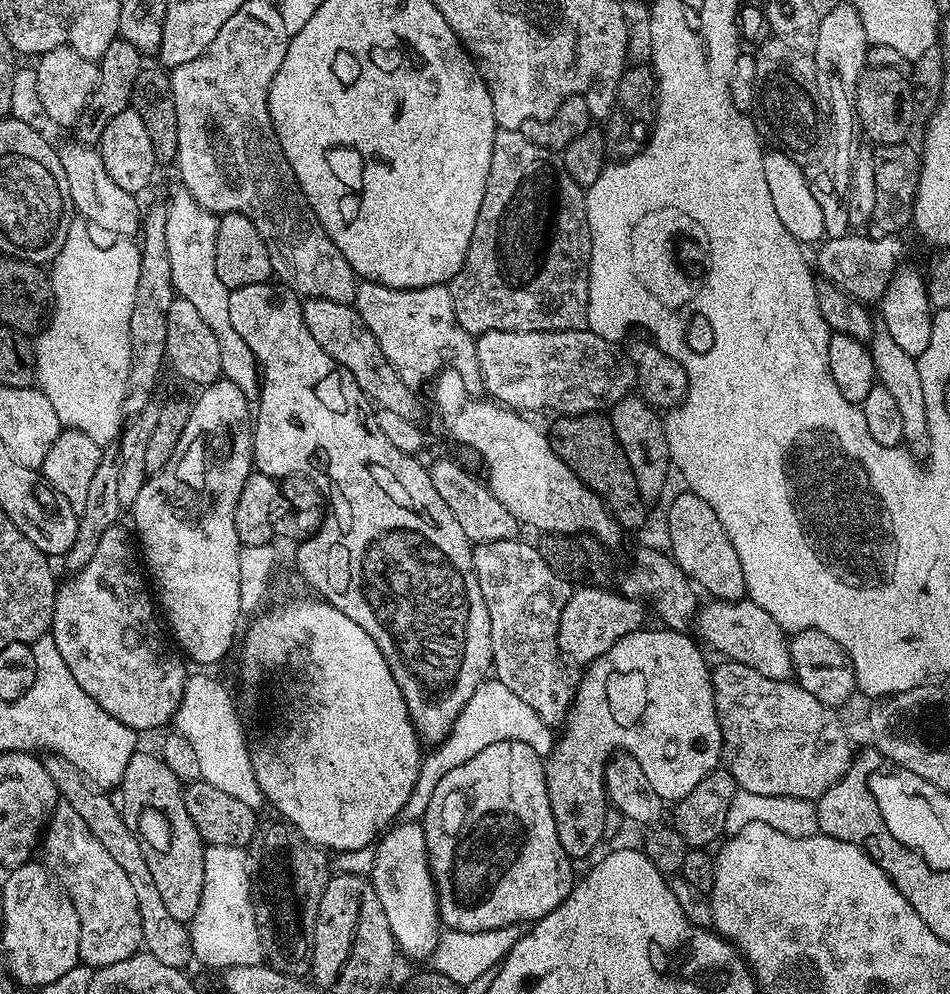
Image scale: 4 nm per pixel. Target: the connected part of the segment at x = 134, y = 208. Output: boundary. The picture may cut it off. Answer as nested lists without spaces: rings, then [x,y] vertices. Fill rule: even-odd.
[[[79,142],[59,145],[58,151],[62,170],[66,170],[66,196],[77,208],[79,215],[89,225],[101,228],[104,232],[117,232],[120,238],[132,238],[141,231],[142,209],[136,205],[137,197],[133,193],[122,190],[117,186],[114,178],[106,174],[106,166],[102,166],[102,158],[95,147]]]

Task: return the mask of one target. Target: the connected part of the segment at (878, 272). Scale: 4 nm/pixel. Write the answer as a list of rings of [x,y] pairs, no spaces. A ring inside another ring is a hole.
[[[864,234],[827,237],[816,248],[821,247],[816,252],[816,260],[814,256],[814,268],[821,277],[824,275],[823,279],[827,283],[836,285],[848,296],[861,302],[876,302],[884,295],[888,284],[901,267],[904,244],[896,234],[860,235]]]

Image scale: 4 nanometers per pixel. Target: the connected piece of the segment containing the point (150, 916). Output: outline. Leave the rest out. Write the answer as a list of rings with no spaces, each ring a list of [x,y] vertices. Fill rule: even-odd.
[[[51,754],[43,757],[46,774],[54,778],[54,786],[57,793],[62,797],[63,803],[74,806],[79,816],[86,822],[86,826],[106,846],[110,858],[122,866],[126,878],[130,878],[130,886],[134,886],[134,898],[138,898],[138,910],[142,922],[142,934],[144,935],[143,947],[158,962],[166,966],[174,966],[181,970],[187,969],[188,963],[193,963],[192,938],[185,921],[174,918],[170,910],[166,910],[162,902],[162,894],[158,894],[158,886],[154,886],[154,878],[150,878],[150,866],[144,857],[144,845],[136,835],[133,825],[122,815],[121,809],[111,800],[109,793],[103,788],[97,788],[74,766],[74,762],[66,762],[66,758]],[[121,816],[121,817],[120,817]]]

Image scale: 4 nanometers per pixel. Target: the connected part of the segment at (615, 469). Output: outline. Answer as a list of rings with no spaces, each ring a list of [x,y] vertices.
[[[587,412],[584,416],[561,416],[553,419],[550,439],[554,454],[574,470],[574,474],[604,501],[604,507],[619,522],[621,529],[640,528],[647,518],[646,501],[638,494],[638,482],[630,470],[630,462],[614,434],[614,426],[607,415]]]

